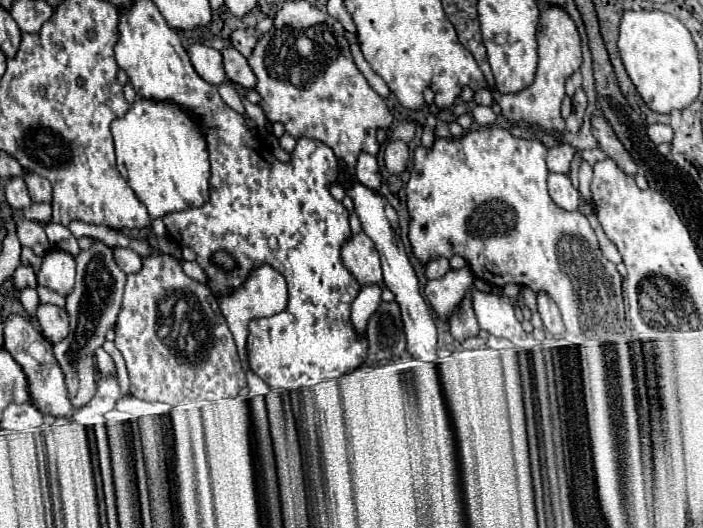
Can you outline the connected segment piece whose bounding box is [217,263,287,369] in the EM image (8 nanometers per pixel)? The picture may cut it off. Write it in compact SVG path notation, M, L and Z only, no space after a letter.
M263 263L263 267L255 267L255 271L251 271L251 275L247 277L247 283L243 283L243 287L239 287L239 291L231 291L231 295L223 295L223 299L219 299L219 295L217 295L217 303L235 337L243 369L249 369L247 351L245 351L247 323L255 317L269 317L269 315L283 311L283 307L287 307L287 283L285 283L283 275L279 275L279 271L275 271L273 267L267 267L267 263Z

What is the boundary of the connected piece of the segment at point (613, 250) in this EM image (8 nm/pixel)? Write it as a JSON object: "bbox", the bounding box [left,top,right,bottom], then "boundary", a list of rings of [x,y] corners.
{"bbox":[589,213,621,265],"boundary":[[[595,213],[589,215],[589,223],[591,223],[591,227],[593,227],[593,231],[595,231],[597,239],[599,239],[599,247],[601,247],[601,251],[603,251],[603,255],[605,255],[609,261],[613,261],[615,265],[619,265],[619,263],[621,263],[621,255],[619,255],[617,247],[605,237],[605,233],[603,233],[603,229],[601,229],[601,225],[599,225],[597,217],[595,217]]]}

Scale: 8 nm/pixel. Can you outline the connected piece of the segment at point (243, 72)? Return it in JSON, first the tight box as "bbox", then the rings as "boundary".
{"bbox":[221,47,255,89],"boundary":[[[235,47],[223,49],[221,55],[223,55],[223,67],[225,67],[227,77],[231,81],[243,85],[245,89],[253,89],[255,87],[255,75],[253,75],[251,67],[247,65],[247,59]]]}

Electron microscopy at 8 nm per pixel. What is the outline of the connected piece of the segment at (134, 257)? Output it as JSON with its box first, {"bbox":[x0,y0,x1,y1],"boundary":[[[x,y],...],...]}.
{"bbox":[113,247,143,275],"boundary":[[[117,247],[117,249],[113,249],[113,253],[115,253],[117,265],[119,265],[121,271],[125,271],[127,275],[129,275],[129,273],[135,273],[135,271],[139,271],[139,267],[143,267],[143,257],[141,257],[139,253],[135,253],[133,249]]]}

